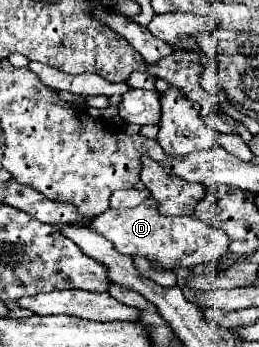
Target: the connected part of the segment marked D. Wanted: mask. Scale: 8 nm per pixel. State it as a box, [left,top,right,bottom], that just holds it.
[91,198,229,268]

